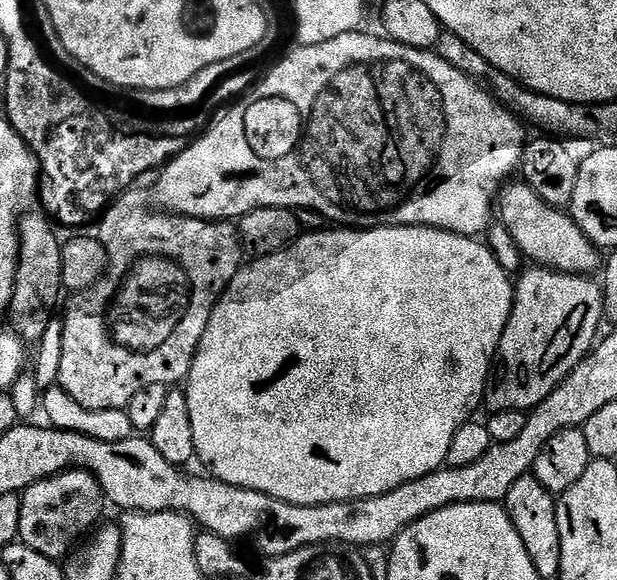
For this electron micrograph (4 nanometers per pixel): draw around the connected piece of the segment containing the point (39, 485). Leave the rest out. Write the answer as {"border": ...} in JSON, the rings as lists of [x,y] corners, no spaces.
{"border":[[[63,471],[61,475],[38,481],[23,492],[20,539],[30,545],[30,549],[46,553],[46,557],[63,560],[101,522],[103,507],[106,500],[100,482],[89,471]]]}

